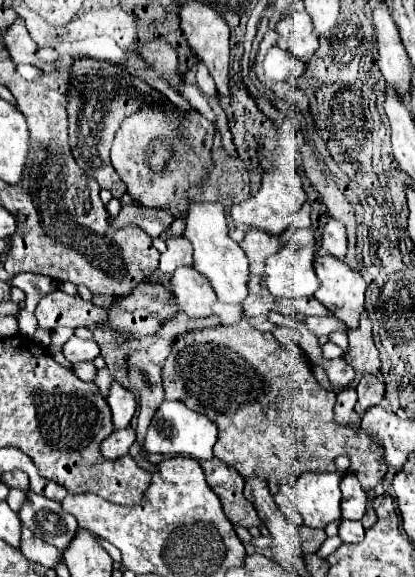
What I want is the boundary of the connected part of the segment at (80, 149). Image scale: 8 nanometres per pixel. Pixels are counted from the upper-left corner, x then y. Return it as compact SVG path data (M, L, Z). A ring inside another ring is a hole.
M77 59L71 65L69 91L65 97L73 159L101 185L101 189L109 189L111 195L119 199L125 193L125 185L111 167L109 149L117 129L129 115L141 111L143 107L155 107L155 89L121 65L99 59Z

